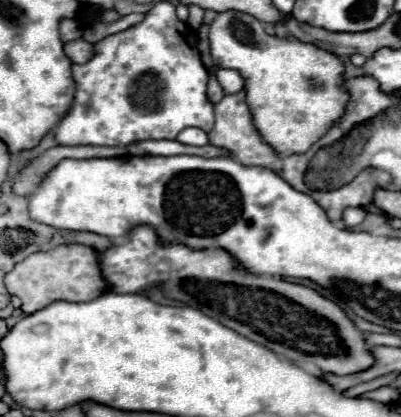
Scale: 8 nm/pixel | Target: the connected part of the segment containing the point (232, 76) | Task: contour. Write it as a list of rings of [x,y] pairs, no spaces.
[[[213,66],[215,76],[219,80],[219,84],[223,86],[225,94],[233,94],[239,92],[245,86],[245,78],[237,72],[237,70],[229,70],[229,68],[221,68],[221,66]]]

